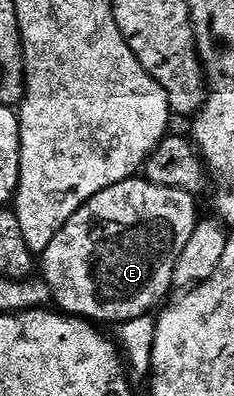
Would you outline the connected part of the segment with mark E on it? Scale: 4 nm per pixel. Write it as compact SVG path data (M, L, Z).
M144 177L124 179L119 181L119 185L111 185L107 189L103 189L103 193L95 193L95 197L91 197L91 201L87 205L83 205L79 209L79 213L75 213L75 217L71 217L71 221L67 221L67 225L63 225L63 229L59 229L55 241L51 241L51 245L47 245L47 249L39 257L39 271L44 278L45 284L49 287L52 302L64 314L75 315L79 319L88 319L97 325L106 325L105 323L120 325L156 312L166 302L165 294L174 290L175 265L179 265L179 257L183 257L183 249L187 246L187 241L191 241L191 233L195 233L199 222L197 202L198 200L194 195L183 189L155 185Z

